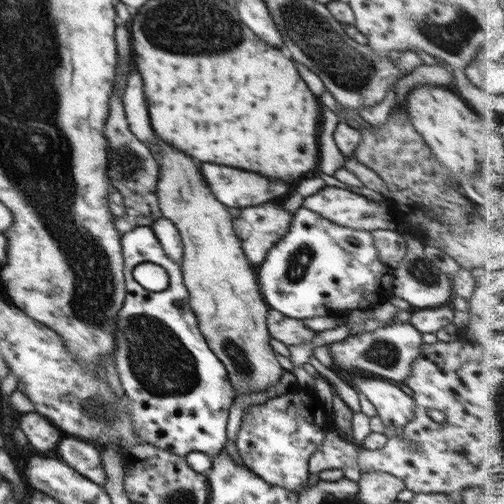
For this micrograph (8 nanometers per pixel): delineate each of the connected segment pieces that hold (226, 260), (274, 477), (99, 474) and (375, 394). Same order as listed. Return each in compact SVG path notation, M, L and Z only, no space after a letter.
M158 144L158 154L159 208L162 217L171 220L182 237L181 271L199 329L210 349L224 364L228 380L236 391L235 397L264 391L280 381L284 368L270 346L271 334L267 329L269 306L261 295L256 273L234 231L233 217L226 205L218 201L206 186L194 158L168 144Z
M298 385L263 404L251 405L248 413L242 415L242 425L235 442L241 464L271 485L295 492L308 481L310 458L331 430L327 420L328 412L323 403L319 404L314 389Z
M65 435L59 442L55 454L66 465L78 471L88 480L101 487L106 483L106 470L101 462L98 446L86 440Z
M352 376L350 386L366 395L386 428L403 428L414 417L414 398L381 379Z

